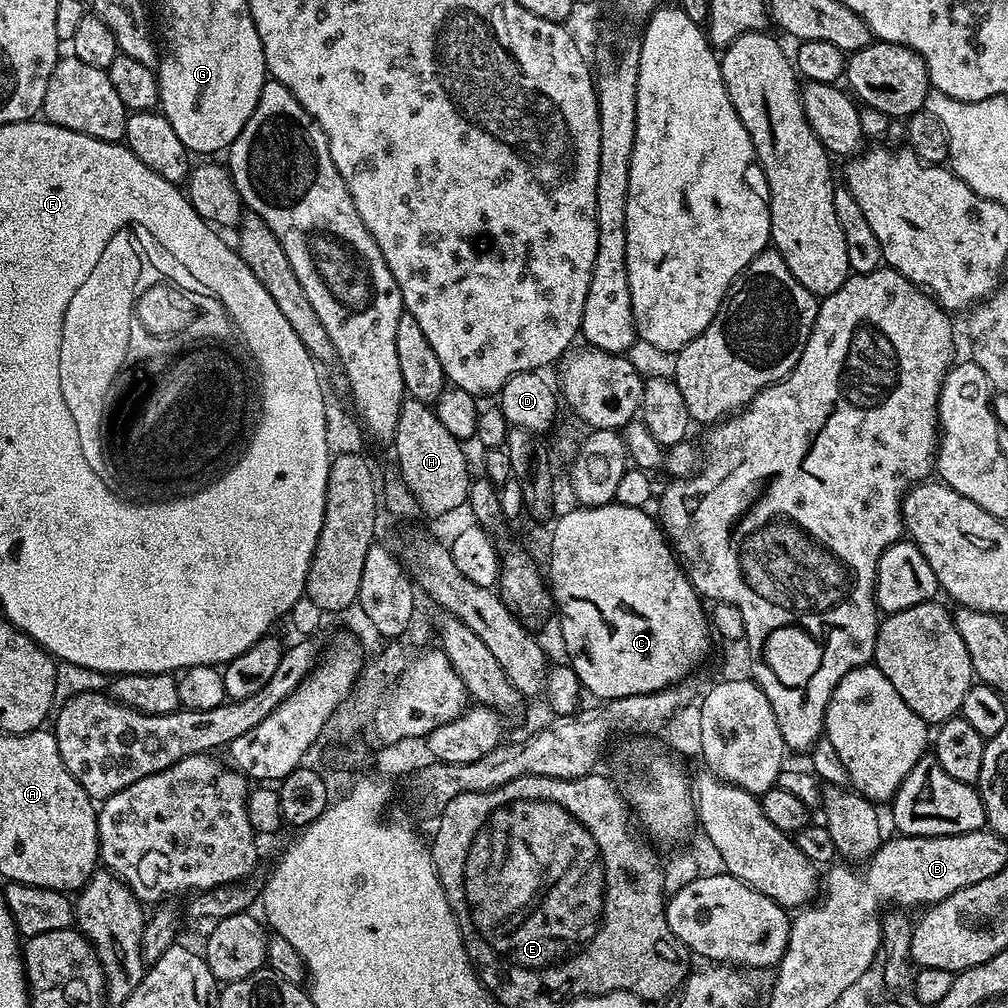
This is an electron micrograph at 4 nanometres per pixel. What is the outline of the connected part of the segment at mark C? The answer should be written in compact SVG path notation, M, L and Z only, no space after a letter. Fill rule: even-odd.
M615 502L593 508L572 506L572 509L550 529L553 538L553 558L550 560L546 576L550 581L555 611L560 611L560 636L564 639L565 650L573 656L570 665L576 671L581 689L587 695L589 692L590 695L597 696L597 701L600 702L621 700L623 696L641 696L673 687L688 678L688 675L703 662L704 655L708 652L710 620L706 615L706 608L704 612L702 597L688 580L688 574L684 571L671 543L666 539L661 525L653 517L652 521L648 514L643 508L631 508Z

